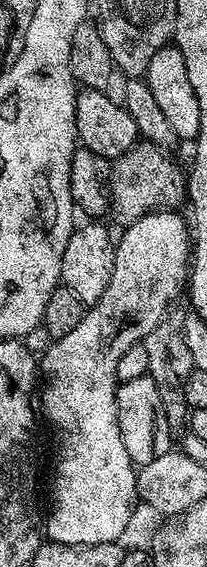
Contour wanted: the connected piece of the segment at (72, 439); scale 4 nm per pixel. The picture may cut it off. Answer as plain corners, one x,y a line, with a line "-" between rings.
159,210
157,212
149,212
148,215
142,216
136,222
125,225
126,232
116,240
114,250
114,265
112,266
112,278
108,282
108,290
104,290
104,294
95,304
89,305
84,314
84,318
80,318
78,325
74,327
69,334
57,337
51,343
50,347
40,356
40,412
46,415
46,420
54,428
62,431
62,441
58,444
58,465
54,468
54,489
50,492
50,516
44,520
44,536
51,544
67,544
68,546
88,546
89,544
99,544
100,542
118,542
123,538
126,527
130,524
130,519
134,516
134,504
136,505
136,497
138,494
138,478
136,475
136,465
128,458
128,450
124,450
124,441
120,439
120,422
118,421
118,411
116,410
115,391
119,385
117,378
117,366
120,358
132,349
132,346
143,343
146,335
151,334
155,330
158,323
167,319
170,303
177,296
178,291
182,288
182,283
186,280
186,263
190,260
190,232
186,229
186,220
174,210

